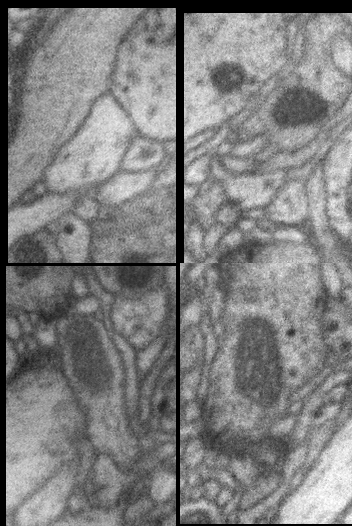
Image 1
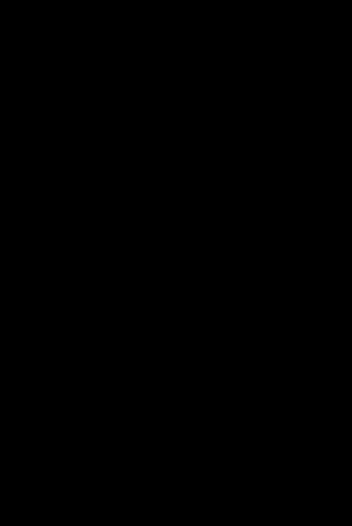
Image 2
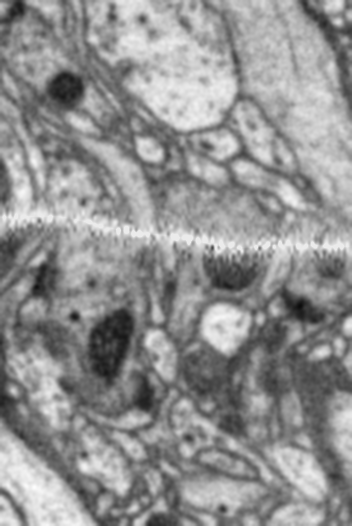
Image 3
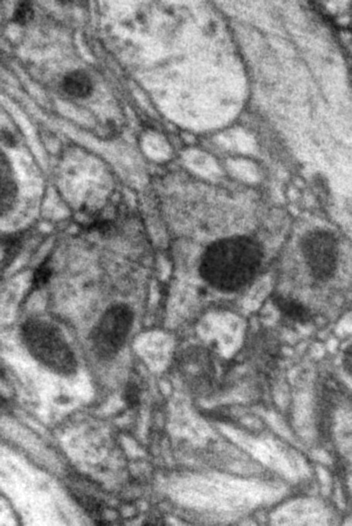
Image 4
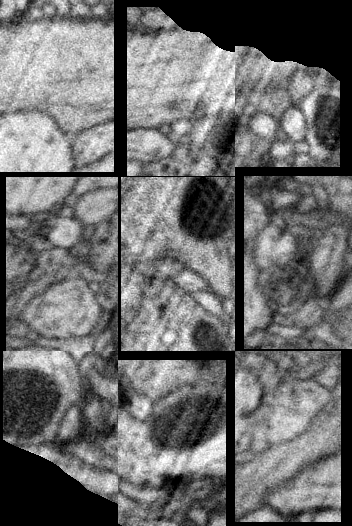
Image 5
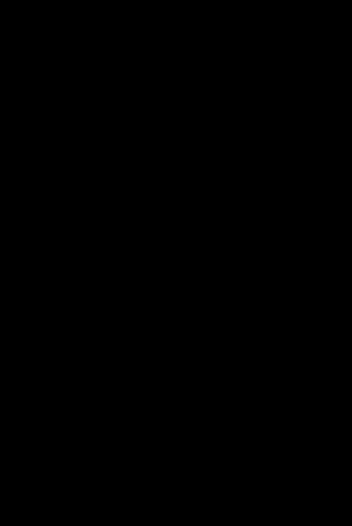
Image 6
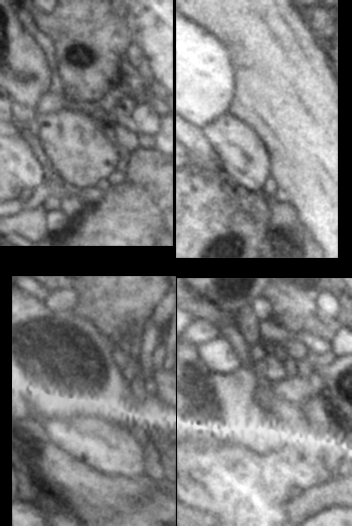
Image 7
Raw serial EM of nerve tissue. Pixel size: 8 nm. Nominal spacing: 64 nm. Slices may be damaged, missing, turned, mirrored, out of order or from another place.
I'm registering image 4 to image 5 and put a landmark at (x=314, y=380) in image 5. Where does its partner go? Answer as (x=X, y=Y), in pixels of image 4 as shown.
(x=130, y=450)

